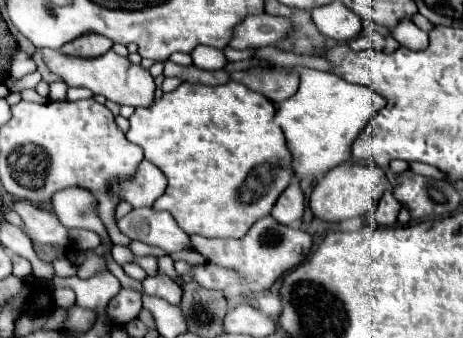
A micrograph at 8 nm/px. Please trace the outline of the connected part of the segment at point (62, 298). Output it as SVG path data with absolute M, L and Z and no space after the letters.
M56 288L53 292L54 303L58 307L73 307L75 305L75 293L69 288Z

